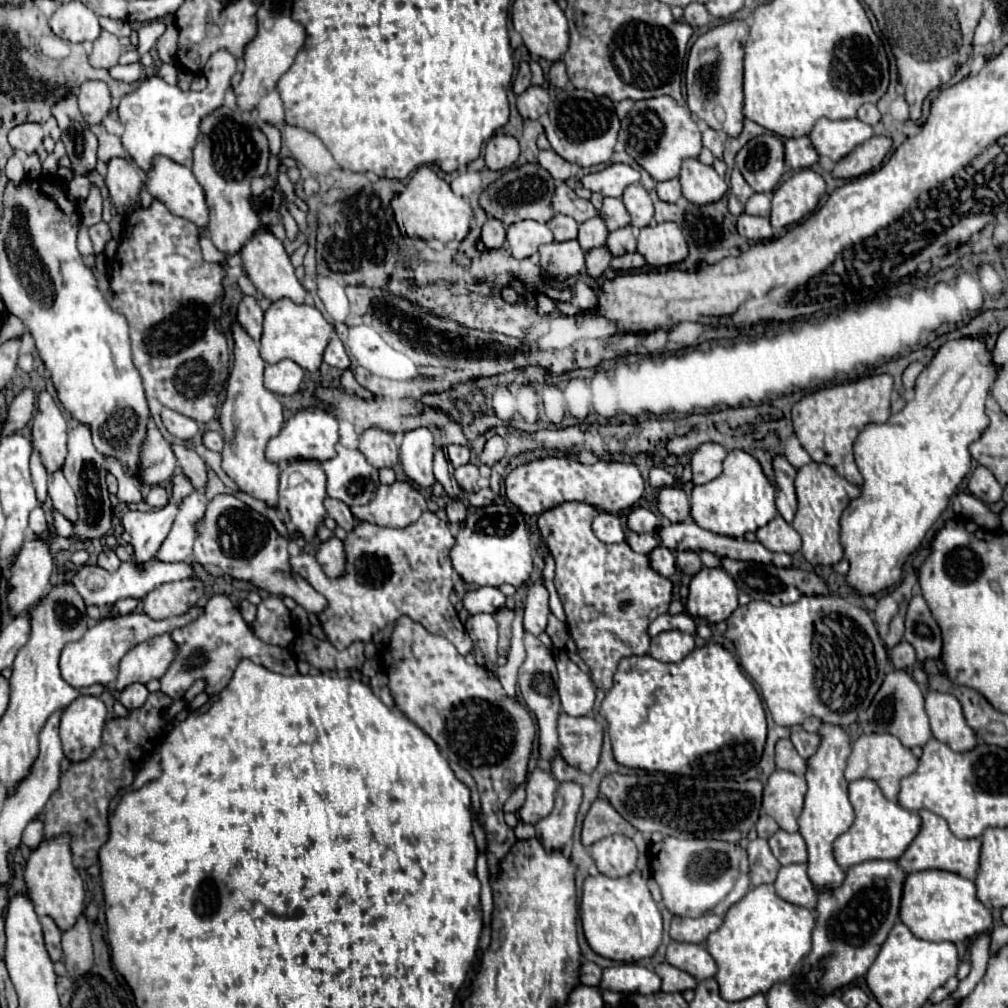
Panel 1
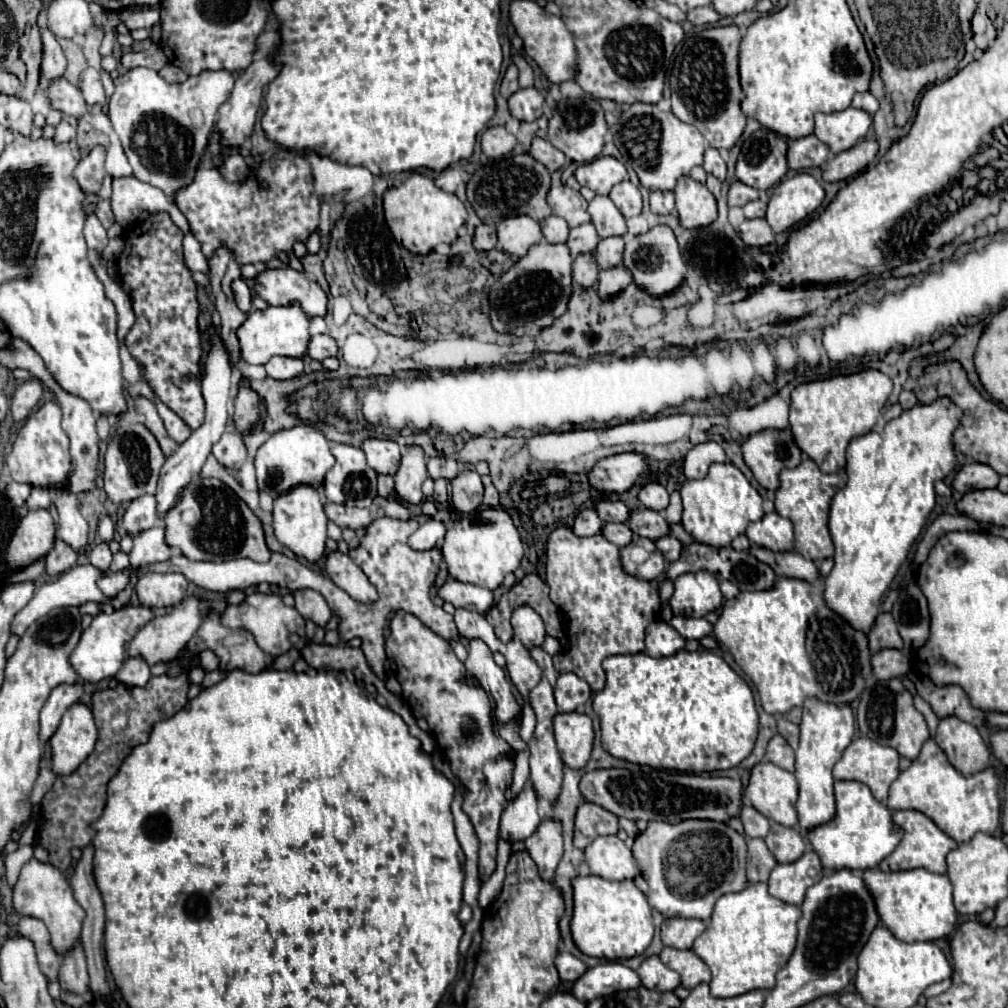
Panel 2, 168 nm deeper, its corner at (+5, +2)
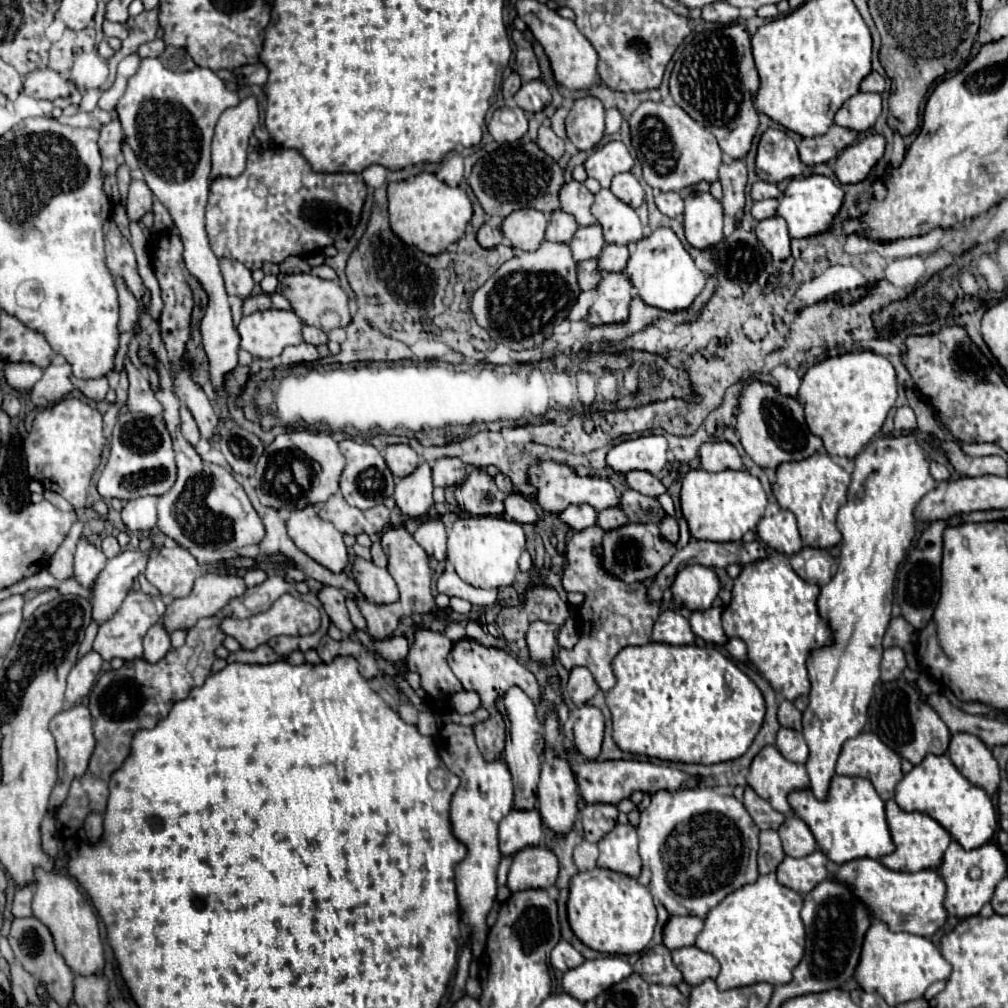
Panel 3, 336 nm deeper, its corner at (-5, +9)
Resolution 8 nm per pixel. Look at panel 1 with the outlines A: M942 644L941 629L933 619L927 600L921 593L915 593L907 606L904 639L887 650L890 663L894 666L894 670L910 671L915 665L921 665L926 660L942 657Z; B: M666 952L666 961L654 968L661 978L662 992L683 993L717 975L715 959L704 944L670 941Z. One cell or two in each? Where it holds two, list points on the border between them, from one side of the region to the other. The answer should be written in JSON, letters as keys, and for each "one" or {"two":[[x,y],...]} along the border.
{"A":{"two":[[904,639],[913,647],[917,663]]},"B":{"two":[[665,961],[686,971],[697,982]]}}

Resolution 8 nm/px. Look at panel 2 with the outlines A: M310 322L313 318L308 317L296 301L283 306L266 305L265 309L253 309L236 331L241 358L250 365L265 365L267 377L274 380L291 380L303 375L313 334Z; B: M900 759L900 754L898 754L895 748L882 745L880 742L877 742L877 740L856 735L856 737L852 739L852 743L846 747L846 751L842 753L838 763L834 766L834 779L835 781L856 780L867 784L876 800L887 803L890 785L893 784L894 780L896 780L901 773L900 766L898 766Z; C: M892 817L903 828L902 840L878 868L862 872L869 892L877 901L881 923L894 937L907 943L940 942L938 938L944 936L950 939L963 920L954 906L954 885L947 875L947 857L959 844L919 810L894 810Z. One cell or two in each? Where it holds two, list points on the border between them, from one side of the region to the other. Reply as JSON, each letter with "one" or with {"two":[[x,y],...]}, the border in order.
{"A":{"two":[[304,360],[286,355],[273,355],[264,364]]},"B":"one","C":{"two":[[877,868],[884,871],[897,871],[899,869],[923,867],[935,873],[946,874]]}}

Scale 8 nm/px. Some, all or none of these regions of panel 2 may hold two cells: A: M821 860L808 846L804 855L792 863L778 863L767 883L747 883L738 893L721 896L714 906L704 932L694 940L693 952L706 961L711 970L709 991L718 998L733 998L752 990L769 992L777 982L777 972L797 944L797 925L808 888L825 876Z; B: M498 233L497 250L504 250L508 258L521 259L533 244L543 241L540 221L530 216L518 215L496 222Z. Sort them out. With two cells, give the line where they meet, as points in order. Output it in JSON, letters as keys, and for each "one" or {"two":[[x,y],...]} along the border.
{"A":{"two":[[767,882],[768,892],[771,895],[788,903],[794,903],[798,907]]},"B":"one"}

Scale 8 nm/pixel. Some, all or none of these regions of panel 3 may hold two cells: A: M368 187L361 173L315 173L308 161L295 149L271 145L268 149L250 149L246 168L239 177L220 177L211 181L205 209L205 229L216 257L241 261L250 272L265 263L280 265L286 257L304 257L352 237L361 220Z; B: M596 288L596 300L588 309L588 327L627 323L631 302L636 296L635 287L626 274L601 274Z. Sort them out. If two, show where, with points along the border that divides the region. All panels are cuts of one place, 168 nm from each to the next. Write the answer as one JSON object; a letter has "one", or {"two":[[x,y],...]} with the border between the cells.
{"A":"one","B":"one"}

